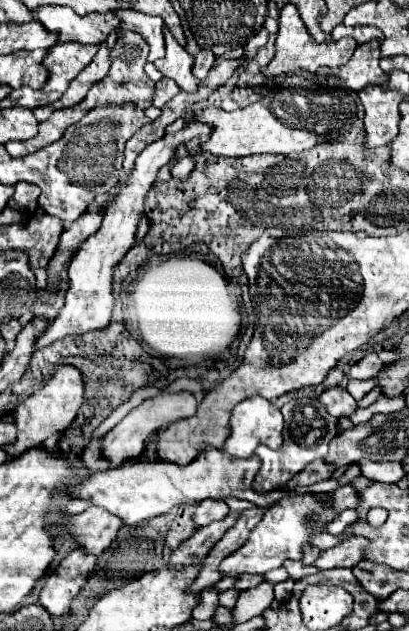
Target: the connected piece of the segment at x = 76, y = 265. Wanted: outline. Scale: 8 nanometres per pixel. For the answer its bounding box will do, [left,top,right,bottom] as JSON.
[35,119,211,349]

